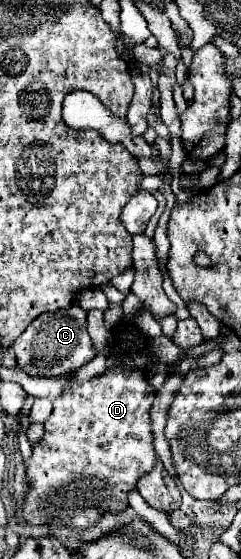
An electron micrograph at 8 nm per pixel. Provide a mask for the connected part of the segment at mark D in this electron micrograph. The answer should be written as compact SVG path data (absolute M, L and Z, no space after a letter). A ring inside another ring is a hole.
M110 368L86 384L66 388L54 400L52 416L44 424L44 440L34 446L32 458L24 460L32 486L24 504L24 520L52 528L88 528L100 514L124 510L126 492L136 486L140 474L154 466L148 414L152 400L144 370Z

